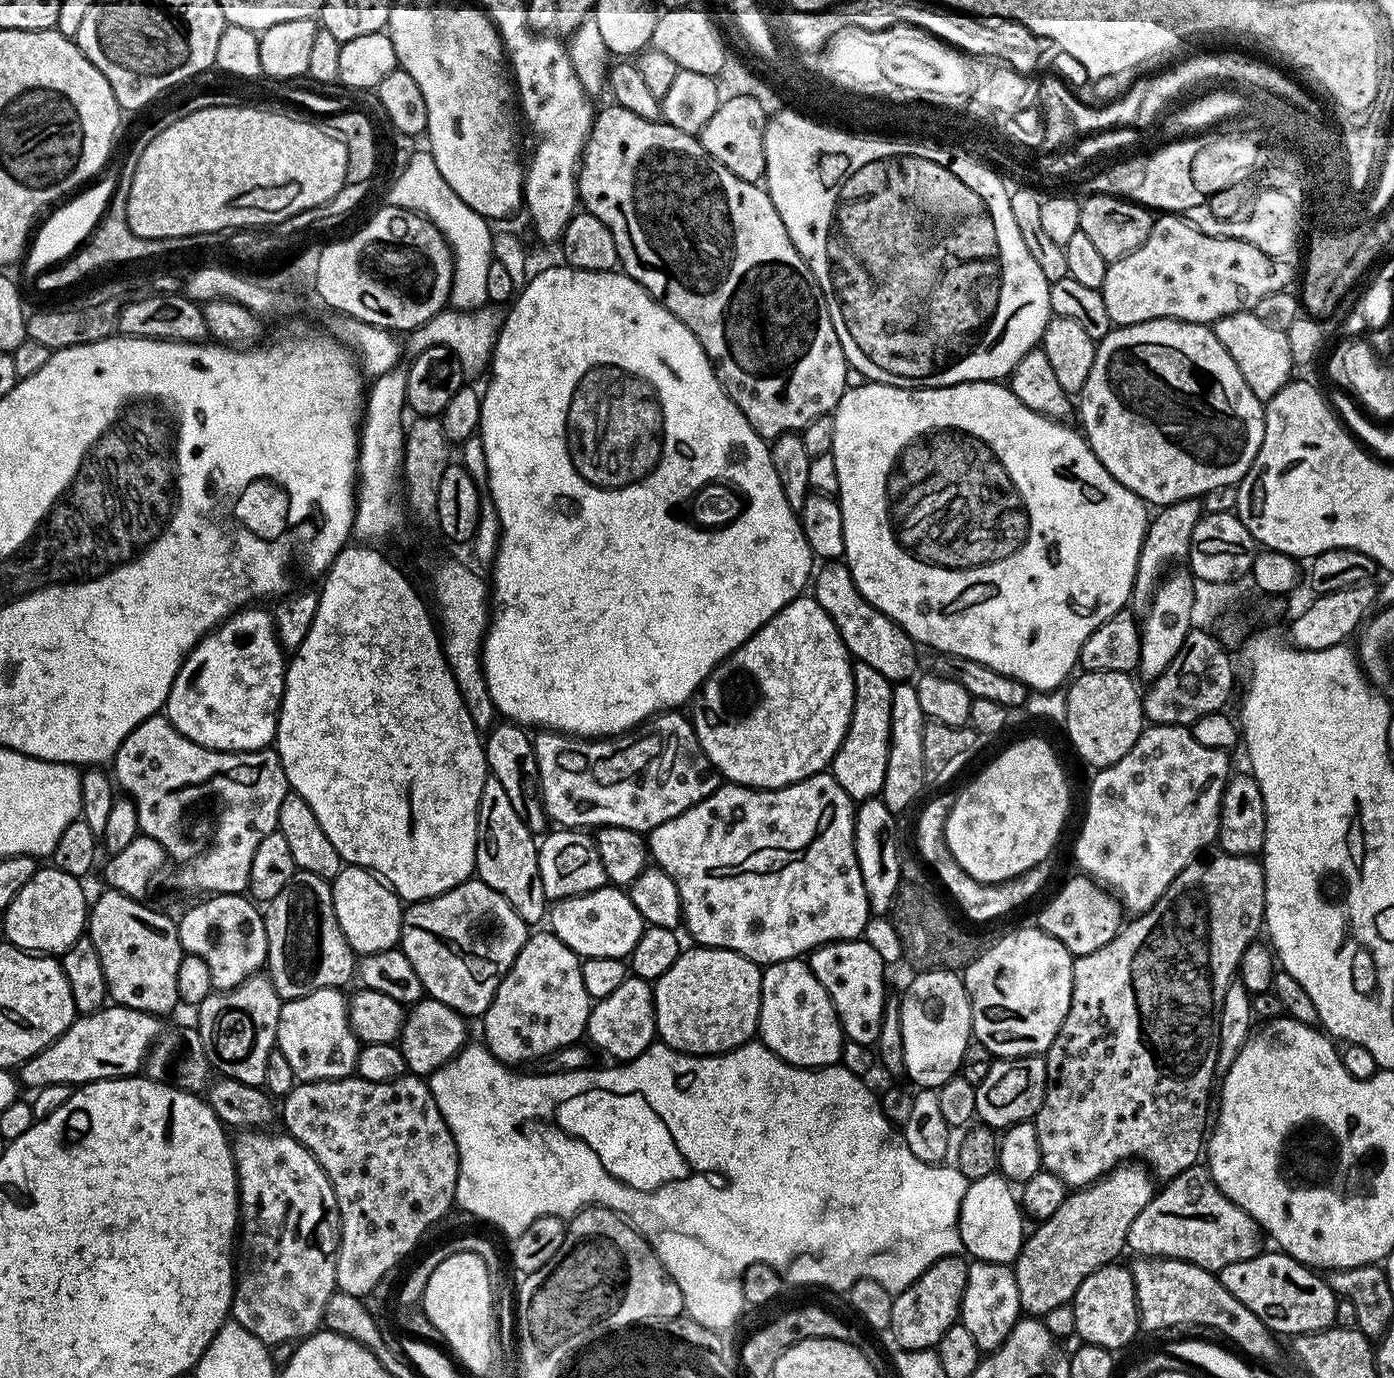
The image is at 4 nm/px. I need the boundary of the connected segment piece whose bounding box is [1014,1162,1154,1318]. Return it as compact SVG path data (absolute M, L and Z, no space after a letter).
M1125 1162L1119 1168L1113 1168L1107 1176L1101 1176L1093 1184L1089 1184L1087 1188L1069 1191L1058 1210L1039 1221L1033 1232L1031 1229L1014 1263L1020 1307L1029 1317L1042 1318L1050 1310L1058 1310L1064 1304L1071 1304L1078 1286L1082 1286L1086 1277L1094 1274L1094 1270L1104 1264L1113 1263L1119 1257L1116 1255L1125 1251L1128 1231L1134 1218L1142 1214L1144 1207L1153 1198L1152 1184L1154 1185L1154 1180L1147 1167L1136 1162Z

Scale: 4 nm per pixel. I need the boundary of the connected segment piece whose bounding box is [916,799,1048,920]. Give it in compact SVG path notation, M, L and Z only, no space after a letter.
M946 799L932 800L920 812L916 820L916 848L920 856L932 867L932 872L944 883L944 888L960 903L960 908L972 920L996 920L999 916L1008 916L1015 908L1020 908L1048 880L1047 867L1041 866L1026 870L1021 876L1014 877L1001 884L983 884L958 866L958 862L944 846L944 823L948 817L950 804Z

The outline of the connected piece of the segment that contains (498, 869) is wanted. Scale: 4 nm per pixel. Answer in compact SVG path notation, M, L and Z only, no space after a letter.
M491 778L485 780L476 822L475 875L481 885L509 900L525 924L536 926L539 920L541 923L546 916L546 897L538 874L538 840L524 818L517 814L514 806L510 806L510 798L506 798L502 782Z

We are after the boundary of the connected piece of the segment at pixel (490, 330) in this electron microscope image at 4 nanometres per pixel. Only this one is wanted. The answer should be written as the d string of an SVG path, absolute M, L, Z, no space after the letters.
M490 306L477 310L464 311L446 308L434 318L427 320L421 327L412 329L402 342L402 352L407 359L412 359L430 346L441 344L450 349L462 366L465 381L474 382L480 373L484 373L491 365L492 352L496 345L497 334L502 323L501 313Z

